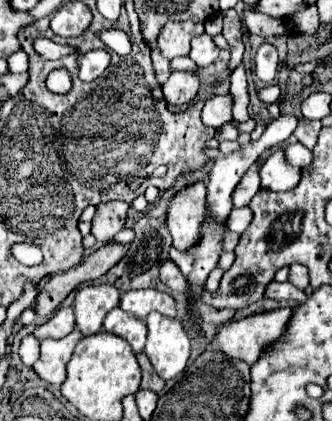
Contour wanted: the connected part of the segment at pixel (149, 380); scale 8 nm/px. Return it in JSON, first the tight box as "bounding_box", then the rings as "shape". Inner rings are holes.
{"bounding_box":[137,352,165,392],"shape":[[[141,352],[141,354],[137,354],[137,360],[139,360],[139,364],[141,364],[141,370],[143,370],[143,380],[141,380],[141,388],[147,388],[147,390],[153,390],[153,392],[161,392],[163,390],[163,386],[165,386],[165,382],[155,374],[155,370],[153,370],[153,366],[151,366],[151,362],[149,362],[149,358]]]}

